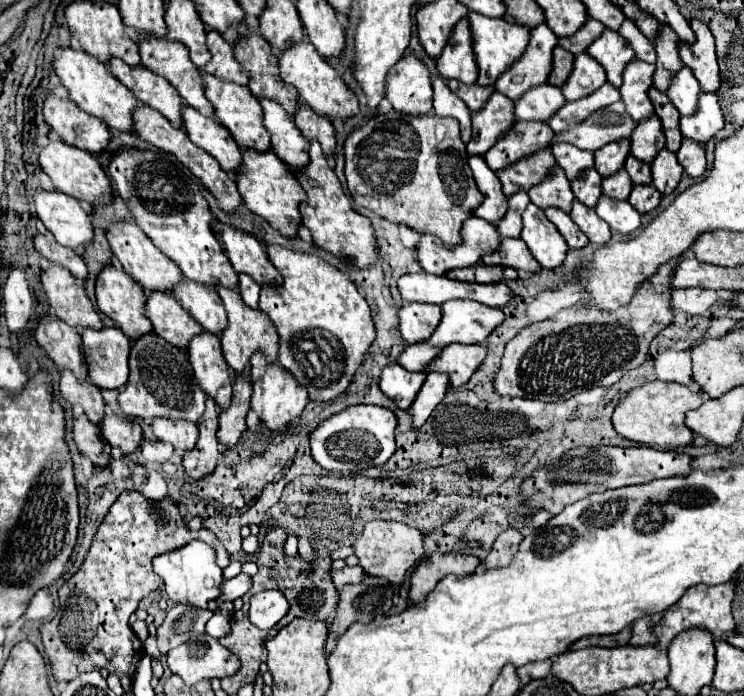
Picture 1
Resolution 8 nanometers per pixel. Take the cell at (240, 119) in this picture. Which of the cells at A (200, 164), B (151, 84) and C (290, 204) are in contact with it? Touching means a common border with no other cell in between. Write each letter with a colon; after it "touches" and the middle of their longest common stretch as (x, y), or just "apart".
A: apart
B: apart
C: touches (255, 150)

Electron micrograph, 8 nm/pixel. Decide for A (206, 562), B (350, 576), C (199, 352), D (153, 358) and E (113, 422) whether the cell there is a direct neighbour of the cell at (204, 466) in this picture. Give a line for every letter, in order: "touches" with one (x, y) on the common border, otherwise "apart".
A: apart
B: apart
C: touches (214, 403)
D: touches (203, 410)
E: apart

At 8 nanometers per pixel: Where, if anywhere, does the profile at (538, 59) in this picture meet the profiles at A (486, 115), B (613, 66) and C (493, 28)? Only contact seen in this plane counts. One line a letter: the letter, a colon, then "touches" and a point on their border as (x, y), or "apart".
A: touches (504, 95)
B: apart
C: touches (517, 60)

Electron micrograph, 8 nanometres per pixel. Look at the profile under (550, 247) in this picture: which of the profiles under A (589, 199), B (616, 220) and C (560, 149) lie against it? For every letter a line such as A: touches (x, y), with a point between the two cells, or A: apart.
A: apart
B: apart
C: apart

